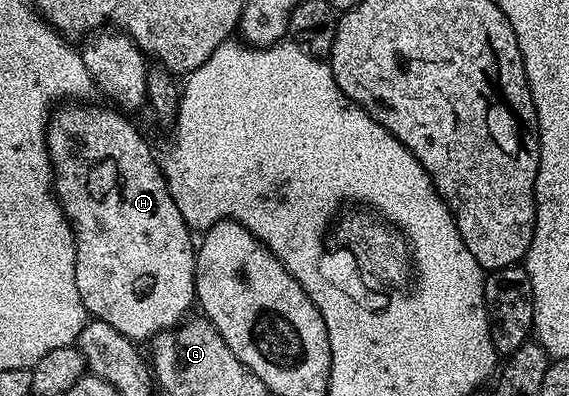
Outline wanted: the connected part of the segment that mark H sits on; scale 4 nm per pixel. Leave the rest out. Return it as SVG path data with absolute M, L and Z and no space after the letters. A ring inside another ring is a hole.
M66 103L55 108L50 114L50 123L46 127L46 150L50 153L50 163L54 166L54 196L62 202L64 215L70 220L70 228L74 231L76 247L76 291L80 291L80 299L84 303L87 314L93 319L102 320L114 327L116 331L135 343L146 343L182 324L191 312L190 304L195 304L194 296L194 258L196 241L192 238L192 230L184 223L184 215L180 215L180 207L172 199L166 186L166 178L162 175L162 166L156 160L156 153L150 150L148 142L141 133L124 117L120 117L113 108L97 109L90 105L85 109L82 103Z

